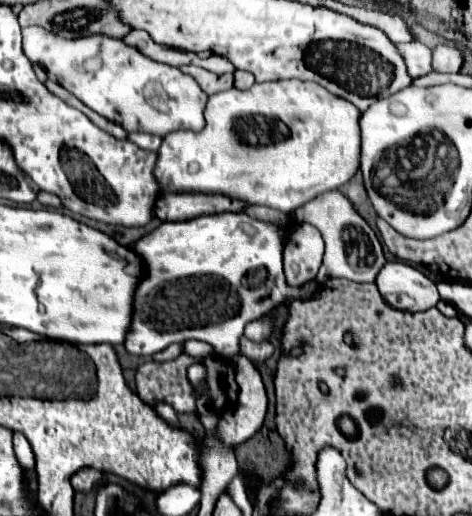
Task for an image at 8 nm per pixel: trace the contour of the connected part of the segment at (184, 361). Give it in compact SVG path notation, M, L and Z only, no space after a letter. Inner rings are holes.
M180 354L168 362L144 362L136 372L136 394L150 406L162 400L176 412L192 412L196 394L186 378L186 370L194 360L188 354Z

